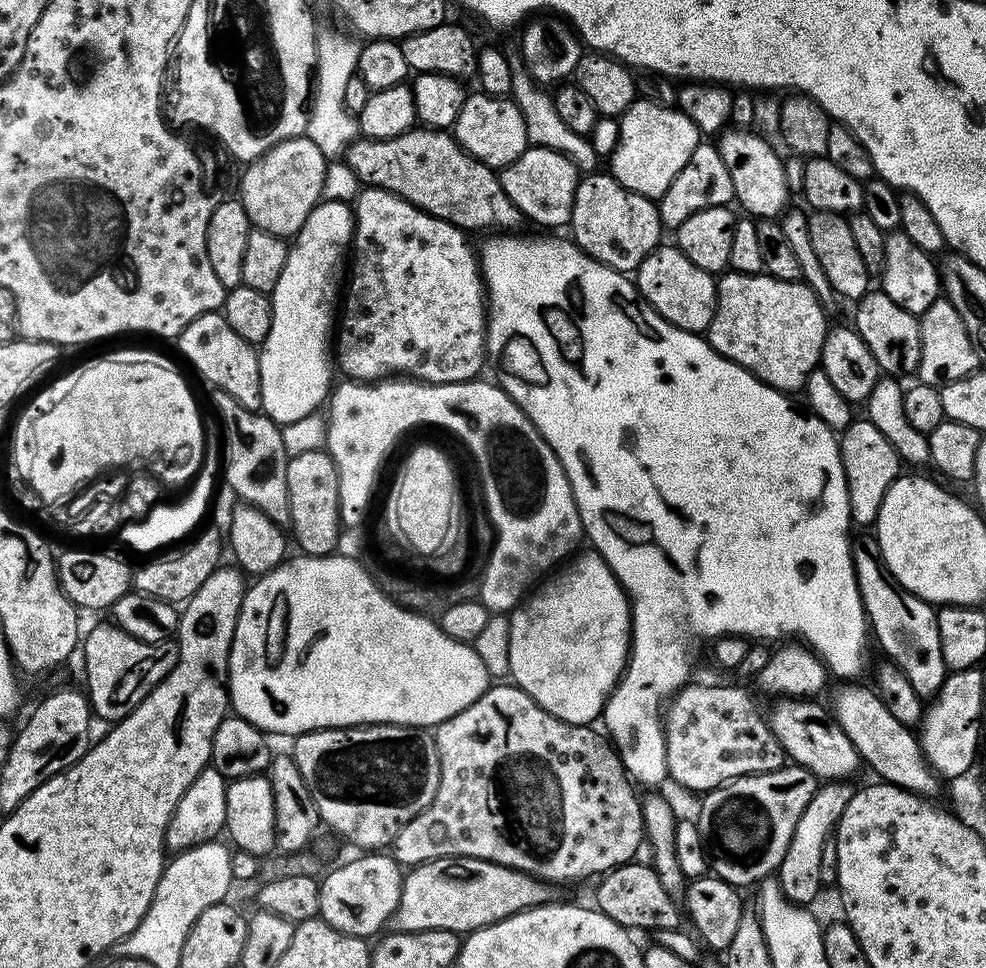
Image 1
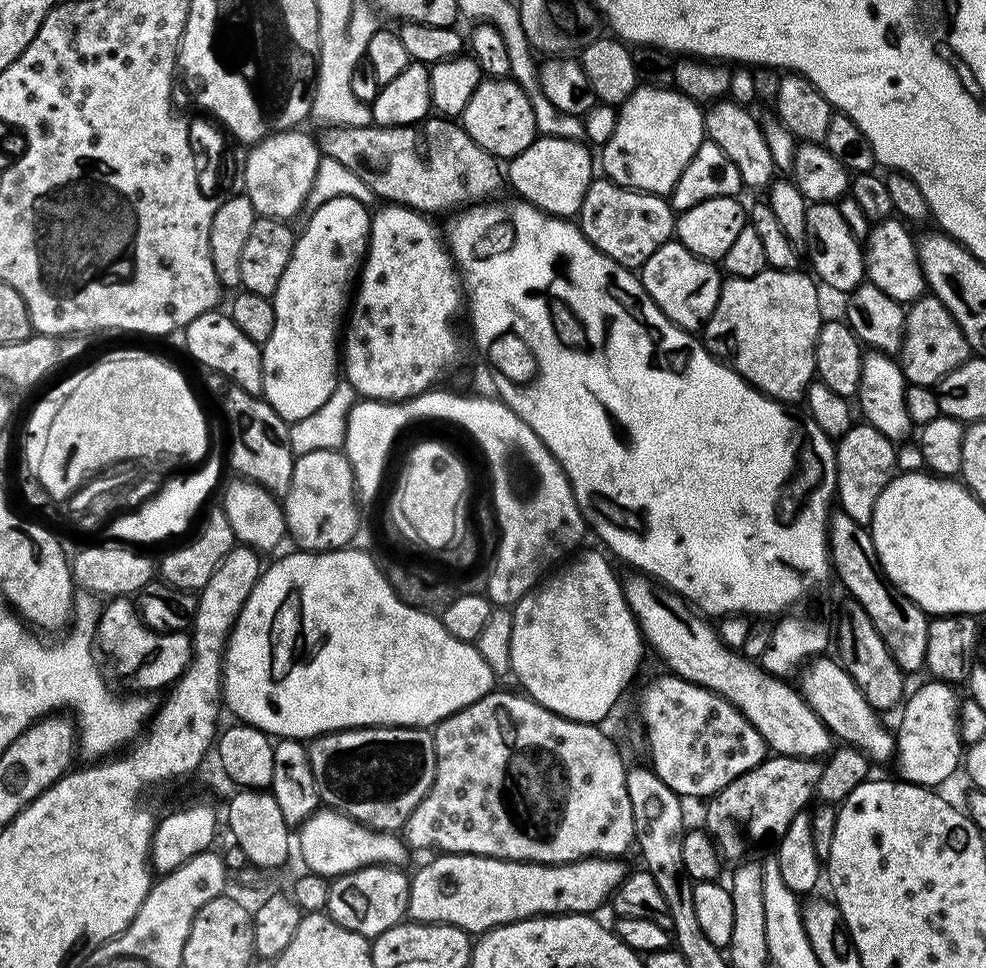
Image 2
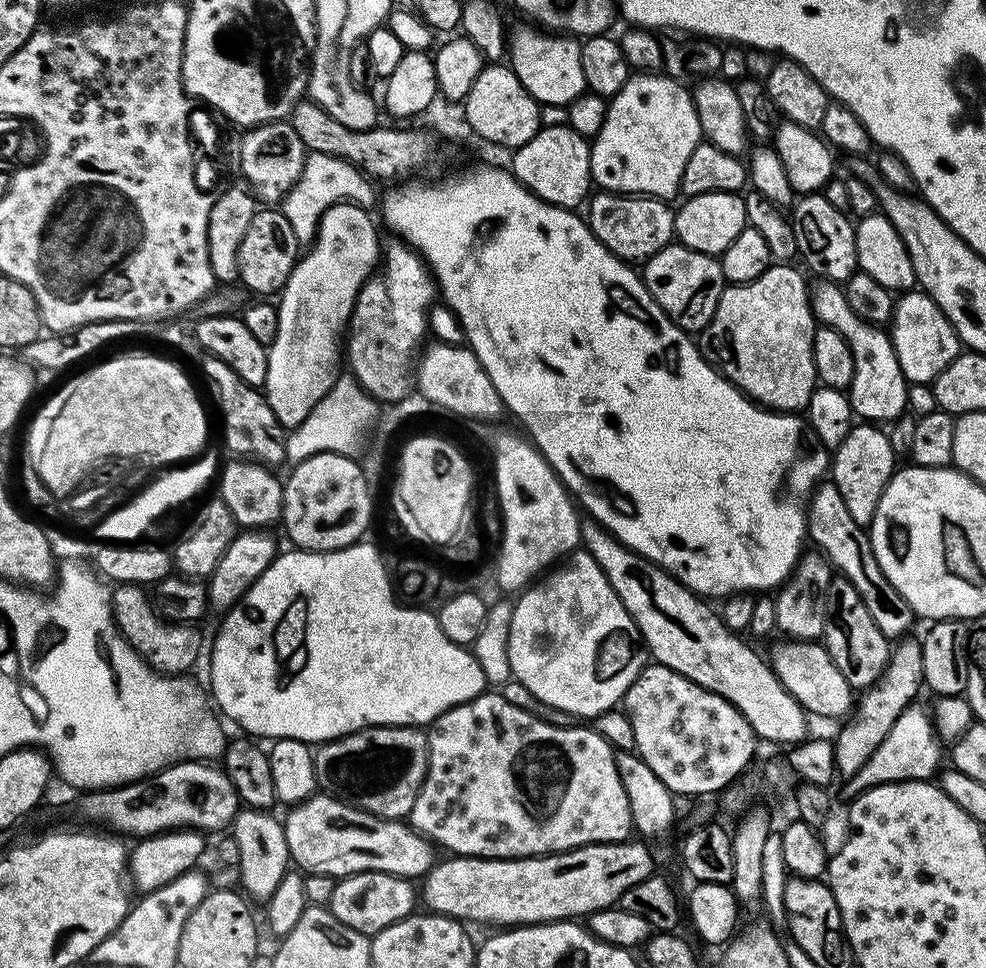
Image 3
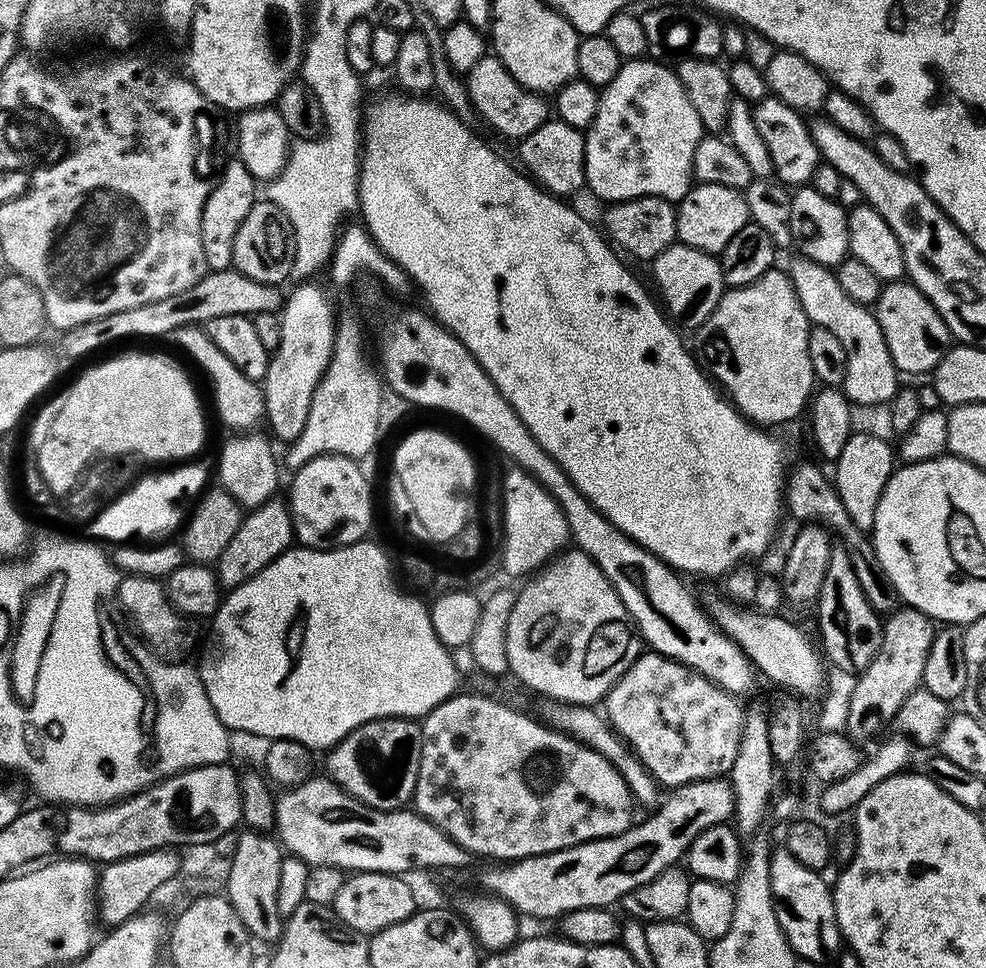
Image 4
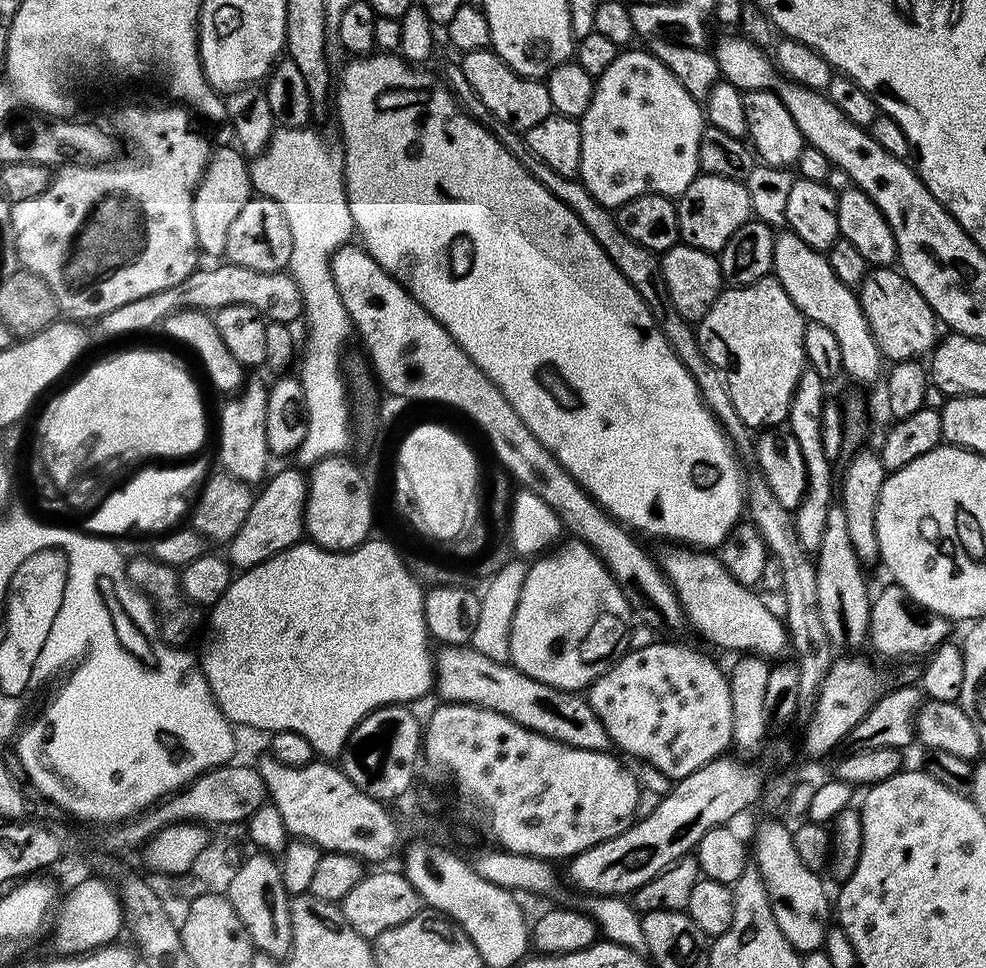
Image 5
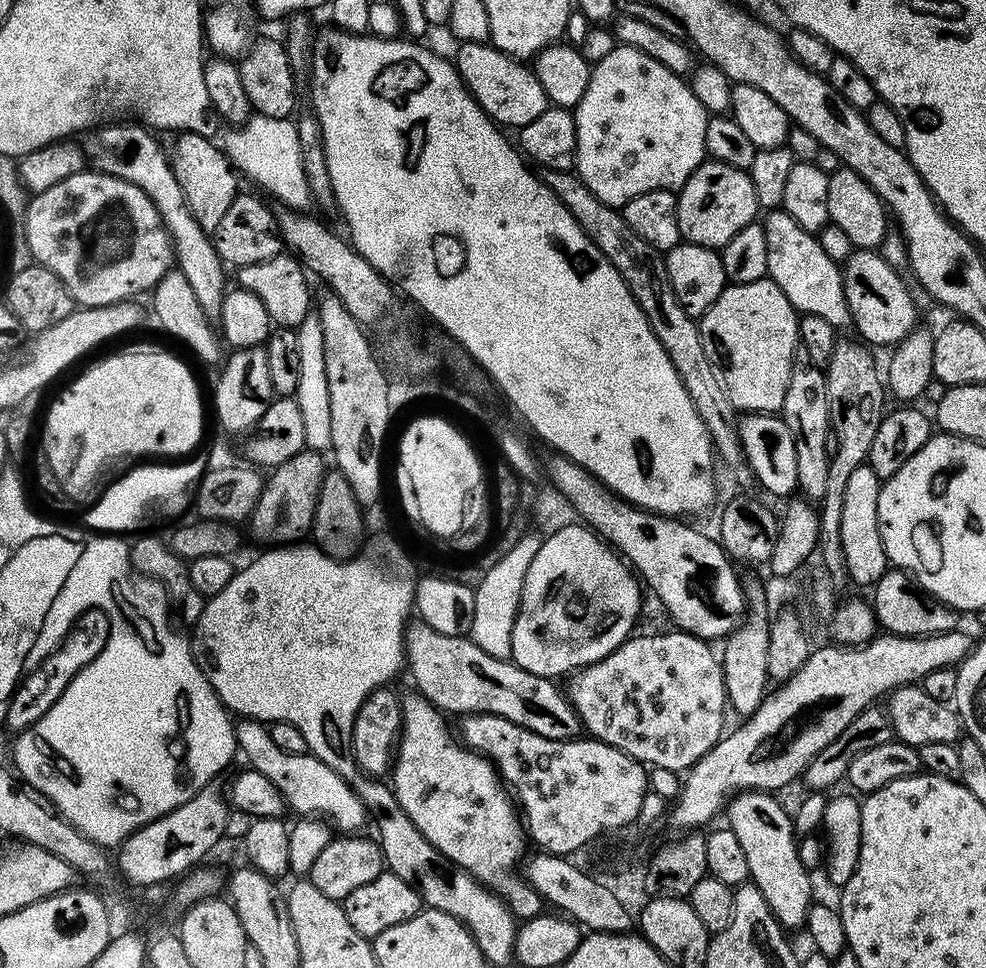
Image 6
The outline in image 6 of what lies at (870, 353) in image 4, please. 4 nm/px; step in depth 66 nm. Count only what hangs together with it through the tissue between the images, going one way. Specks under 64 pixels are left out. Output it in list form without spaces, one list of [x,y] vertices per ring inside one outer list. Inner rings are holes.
[[[772,210],[766,216],[762,223],[766,234],[767,279],[780,287],[797,313],[826,318],[832,328],[847,329],[851,325],[852,315],[844,297],[841,265],[832,260],[830,254],[822,250],[820,240],[813,233],[802,230],[802,226],[798,226],[788,212]]]

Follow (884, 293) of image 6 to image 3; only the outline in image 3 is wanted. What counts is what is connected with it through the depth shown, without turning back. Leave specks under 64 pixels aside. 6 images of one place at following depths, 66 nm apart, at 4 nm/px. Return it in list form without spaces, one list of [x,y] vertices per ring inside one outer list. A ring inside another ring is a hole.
[[[909,290],[895,301],[890,335],[894,354],[898,354],[898,366],[902,366],[902,374],[909,384],[931,384],[962,351],[960,336],[947,314],[923,290]]]

